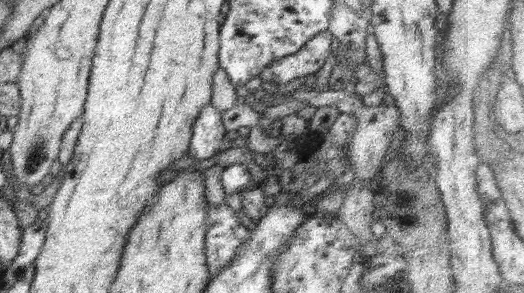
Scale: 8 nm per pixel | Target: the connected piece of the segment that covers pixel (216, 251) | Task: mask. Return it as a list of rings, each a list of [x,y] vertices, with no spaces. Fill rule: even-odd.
[[[228,203],[209,208],[206,224],[205,255],[210,276],[216,276],[249,239],[249,228],[240,223]]]

